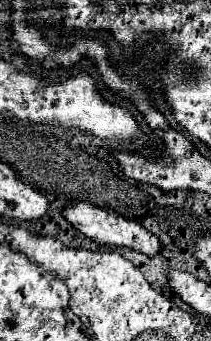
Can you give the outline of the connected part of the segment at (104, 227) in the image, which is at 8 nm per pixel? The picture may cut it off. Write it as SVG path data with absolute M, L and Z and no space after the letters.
M77 203L77 205L69 207L69 209L65 209L63 215L67 217L67 221L75 229L79 229L85 237L93 239L99 245L107 245L107 247L127 247L127 249L139 251L139 253L143 253L147 257L155 257L155 255L161 253L161 243L159 243L159 239L153 233L149 233L147 229L143 229L135 221L129 221L129 219L119 217L113 211L105 211L105 209L99 209L99 207L89 205L89 203Z

